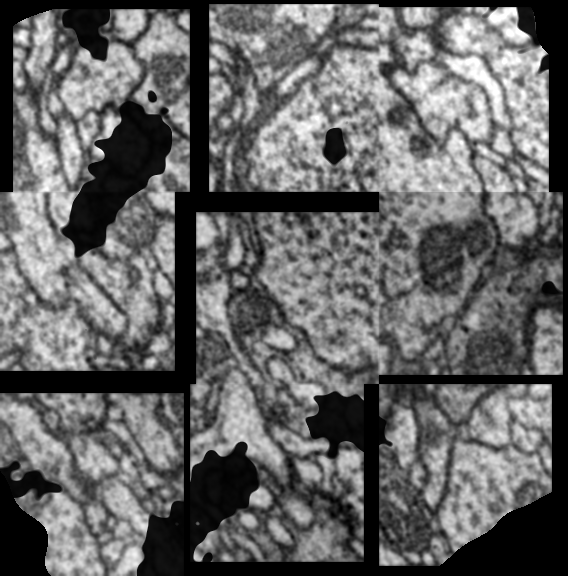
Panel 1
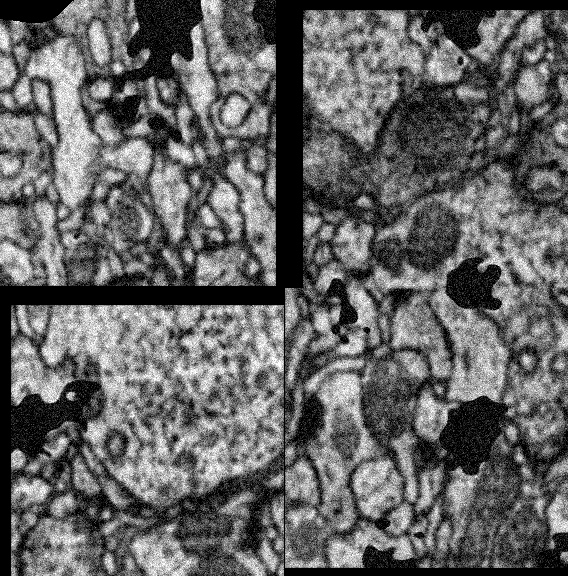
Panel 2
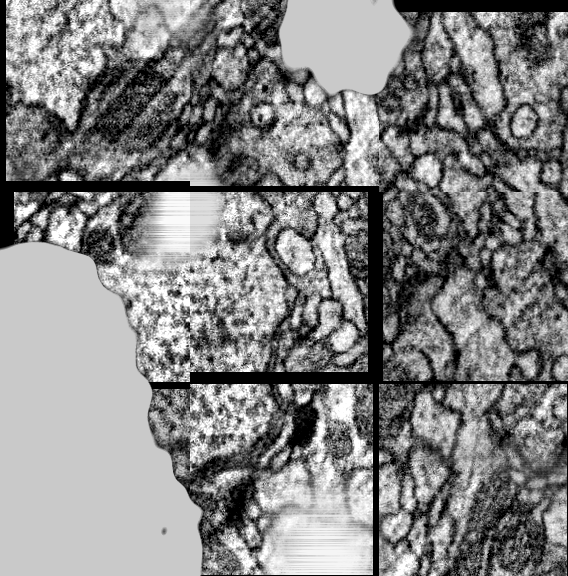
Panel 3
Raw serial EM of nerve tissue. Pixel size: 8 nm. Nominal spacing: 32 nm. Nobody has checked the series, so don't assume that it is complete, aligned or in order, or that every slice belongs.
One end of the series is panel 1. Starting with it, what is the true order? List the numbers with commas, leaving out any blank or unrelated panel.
1, 2, 3

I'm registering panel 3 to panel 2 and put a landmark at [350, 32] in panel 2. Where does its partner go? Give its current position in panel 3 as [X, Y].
[52, 11]

